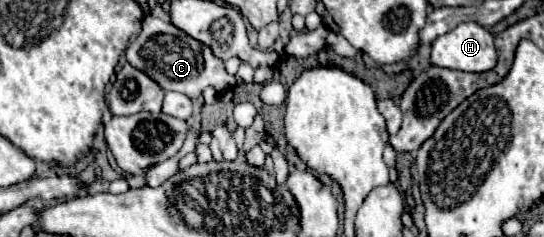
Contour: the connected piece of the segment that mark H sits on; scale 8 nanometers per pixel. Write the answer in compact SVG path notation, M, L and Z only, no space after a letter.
M463 21L433 41L431 61L457 71L489 71L497 63L493 35L475 21Z

